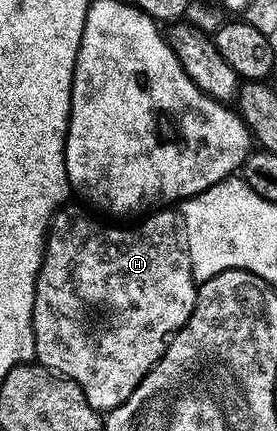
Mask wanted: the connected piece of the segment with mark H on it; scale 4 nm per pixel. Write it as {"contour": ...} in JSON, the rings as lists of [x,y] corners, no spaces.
{"contour":[[[155,212],[147,216],[152,216],[152,218],[144,217],[139,220],[144,220],[144,222],[139,222],[136,226],[113,224],[113,232],[109,236],[103,234],[101,228],[95,228],[96,219],[94,217],[71,218],[68,222],[61,223],[59,227],[56,225],[45,238],[43,261],[39,263],[39,275],[35,281],[35,299],[31,313],[31,327],[35,337],[35,358],[38,365],[45,366],[48,370],[54,370],[55,373],[63,375],[64,378],[72,378],[85,392],[85,400],[89,400],[92,408],[100,412],[109,412],[113,408],[117,408],[134,392],[137,384],[141,384],[141,380],[157,364],[157,360],[163,358],[165,348],[171,343],[171,337],[187,323],[195,307],[197,283],[191,274],[191,260],[184,243],[180,239],[178,242],[174,238],[175,230],[177,234],[176,215],[174,218],[171,214],[159,213],[163,212]]]}

